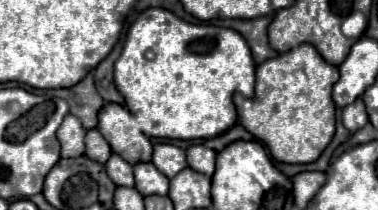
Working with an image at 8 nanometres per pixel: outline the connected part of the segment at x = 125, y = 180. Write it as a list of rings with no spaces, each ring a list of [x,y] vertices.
[[[112,154],[110,160],[106,162],[106,172],[110,174],[110,180],[116,186],[134,186],[134,176],[132,176],[132,164],[122,160],[118,154]]]

